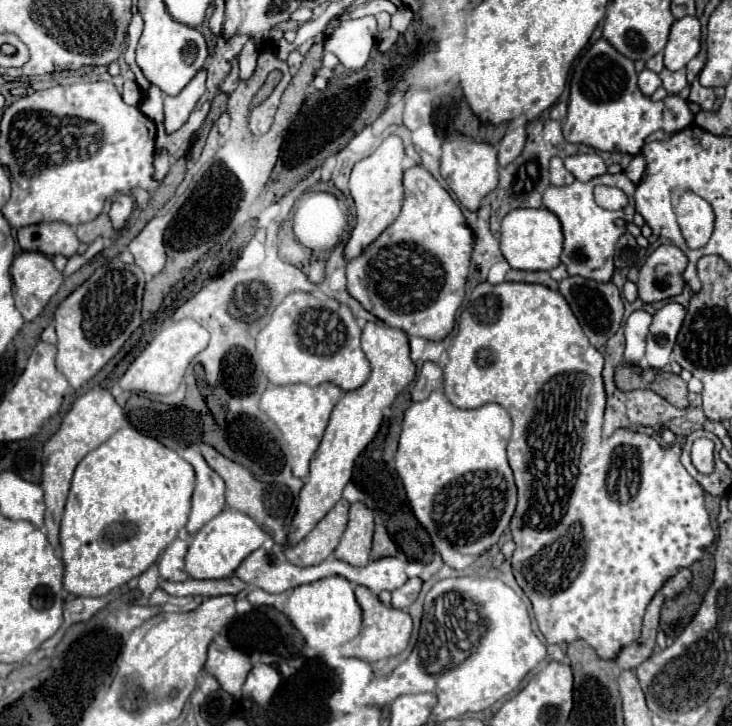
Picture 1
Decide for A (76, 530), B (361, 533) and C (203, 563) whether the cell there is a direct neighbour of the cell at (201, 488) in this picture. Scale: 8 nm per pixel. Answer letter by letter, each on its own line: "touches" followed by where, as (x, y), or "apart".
A: touches (193, 470)
B: apart
C: touches (213, 517)

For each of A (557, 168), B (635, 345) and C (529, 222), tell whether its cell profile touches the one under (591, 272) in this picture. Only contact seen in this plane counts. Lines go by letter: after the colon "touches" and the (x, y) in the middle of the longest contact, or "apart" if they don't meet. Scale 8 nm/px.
A: touches (562, 186)
B: apart
C: touches (560, 227)

